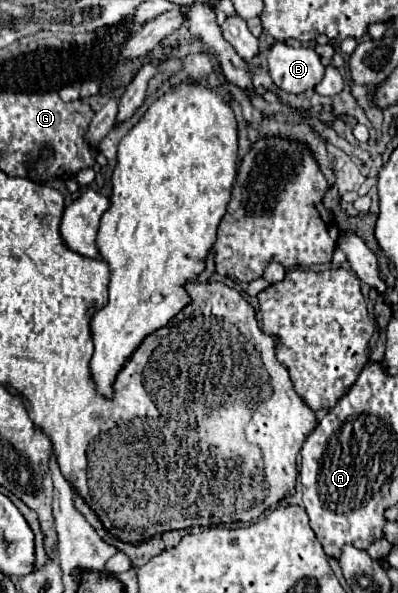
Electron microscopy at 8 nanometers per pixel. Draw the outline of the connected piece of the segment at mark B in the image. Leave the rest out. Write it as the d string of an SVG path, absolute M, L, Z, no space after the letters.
M275 42L269 50L269 74L277 88L299 94L313 90L323 80L325 66L321 64L319 54L307 46L287 46Z

